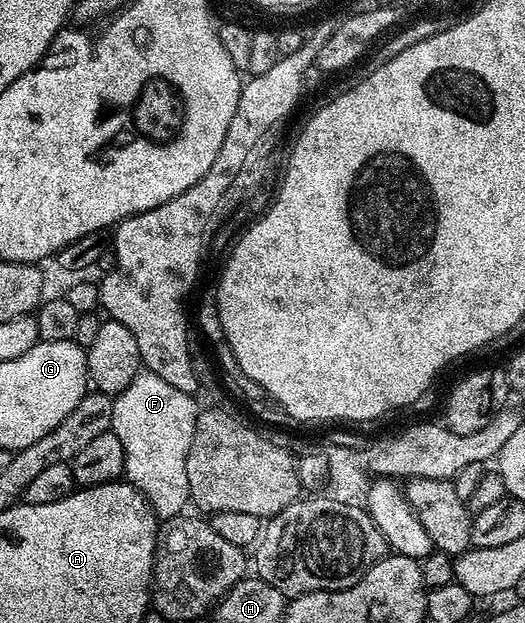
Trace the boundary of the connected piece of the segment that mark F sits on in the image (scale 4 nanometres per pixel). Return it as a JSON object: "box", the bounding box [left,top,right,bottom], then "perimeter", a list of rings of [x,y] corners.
{"box":[111,369,200,520],"perimeter":[[[142,369],[127,389],[113,398],[111,430],[122,444],[125,480],[147,497],[161,520],[183,514],[190,503],[185,461],[200,412],[192,398],[189,392],[176,389],[147,369]]]}

